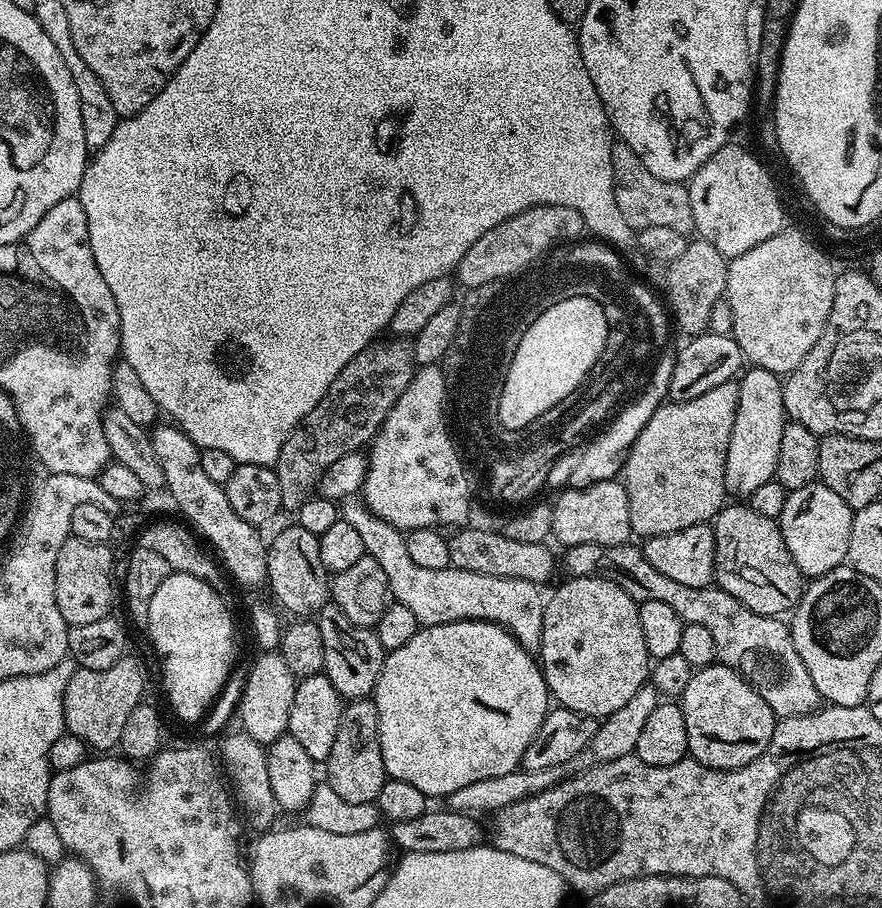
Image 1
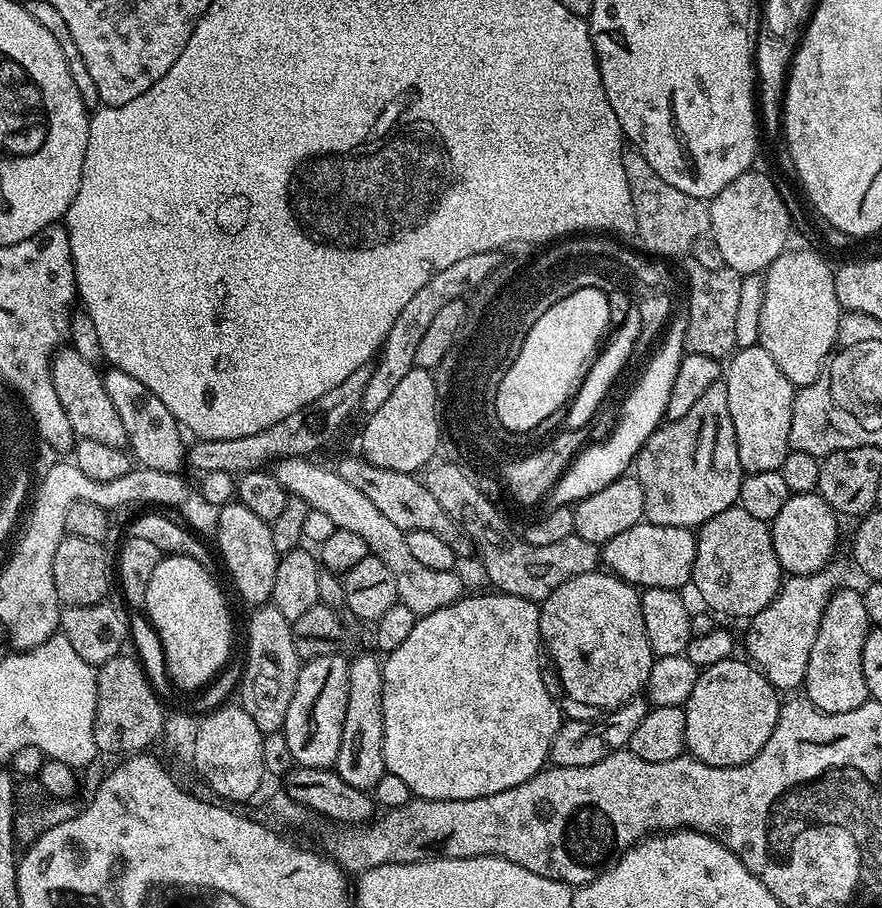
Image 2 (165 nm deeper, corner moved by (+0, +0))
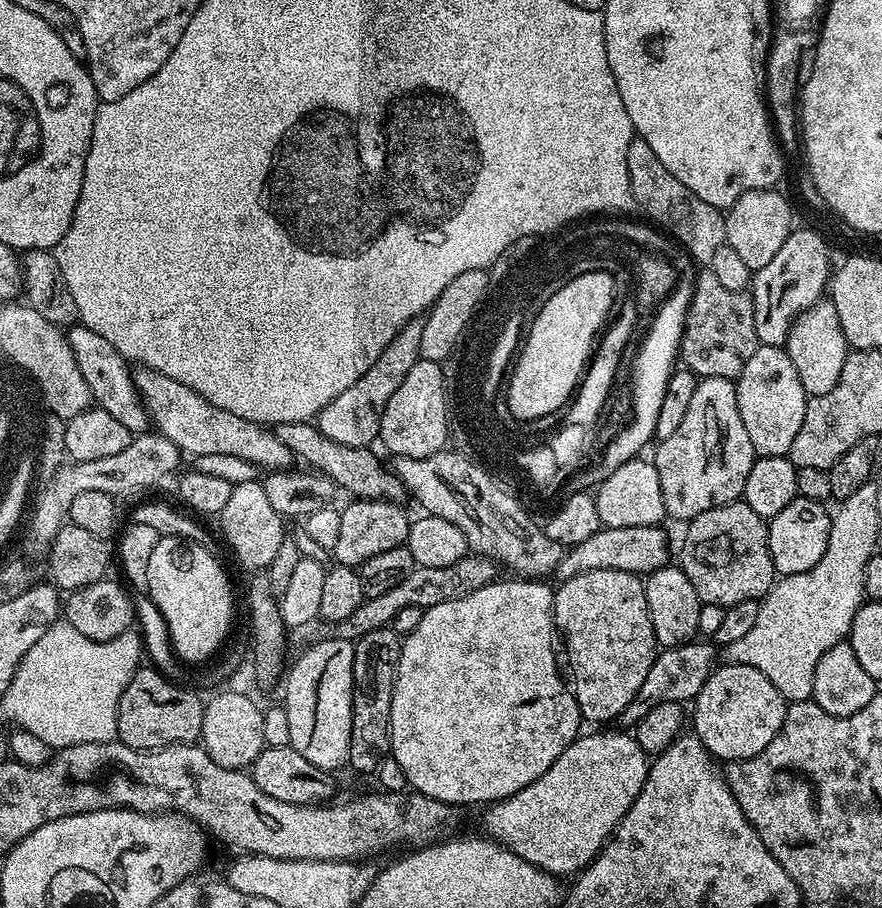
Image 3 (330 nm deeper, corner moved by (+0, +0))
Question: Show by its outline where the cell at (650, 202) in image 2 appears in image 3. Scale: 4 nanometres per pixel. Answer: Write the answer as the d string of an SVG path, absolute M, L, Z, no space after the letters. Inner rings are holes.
M634 138L630 142L630 150L626 150L626 166L630 170L630 186L635 207L641 208L647 219L661 232L675 240L675 243L685 248L700 266L711 265L718 246L726 243L724 238L725 213L719 208L710 206L710 202L702 202L694 190L682 186L670 170L662 162L658 162L654 150L646 146L646 142Z

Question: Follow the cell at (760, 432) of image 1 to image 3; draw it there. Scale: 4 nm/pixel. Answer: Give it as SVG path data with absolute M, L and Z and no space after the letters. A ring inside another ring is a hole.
M783 347L756 348L754 358L746 362L734 383L742 423L746 426L746 434L750 434L757 457L787 456L790 446L794 446L794 438L798 438L798 429L802 426L810 399L787 351Z

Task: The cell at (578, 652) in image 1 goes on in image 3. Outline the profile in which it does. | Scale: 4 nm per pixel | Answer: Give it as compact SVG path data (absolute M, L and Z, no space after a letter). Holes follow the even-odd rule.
M590 570L563 581L552 597L552 618L555 627L564 635L568 664L572 667L570 687L580 707L581 717L588 720L615 721L630 706L634 694L646 682L650 666L658 651L654 626L646 606L645 581L637 573L626 570Z

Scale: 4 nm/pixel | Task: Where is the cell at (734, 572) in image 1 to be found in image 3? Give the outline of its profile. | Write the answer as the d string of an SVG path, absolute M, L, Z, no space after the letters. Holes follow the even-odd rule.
M743 502L727 504L706 510L687 521L684 545L680 548L678 567L690 578L690 586L698 594L701 604L717 604L724 609L738 602L760 600L778 579L778 573L768 545L768 525L765 517L754 514L750 506Z

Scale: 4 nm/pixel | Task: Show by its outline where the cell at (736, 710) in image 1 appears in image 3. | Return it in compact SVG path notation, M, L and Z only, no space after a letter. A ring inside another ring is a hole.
M724 662L709 674L691 705L690 728L717 761L749 760L754 754L762 754L762 750L774 742L774 734L782 730L788 706L789 701L778 692L770 678L762 674L762 670Z

